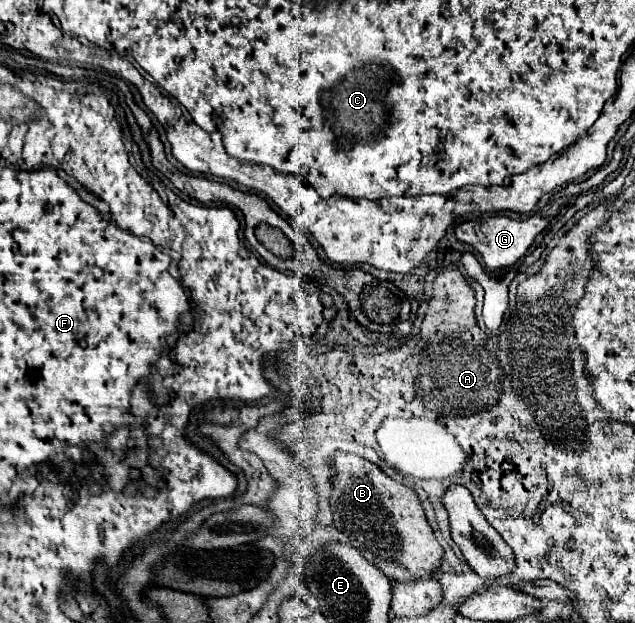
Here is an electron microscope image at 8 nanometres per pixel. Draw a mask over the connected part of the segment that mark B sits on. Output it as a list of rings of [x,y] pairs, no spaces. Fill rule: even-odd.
[[[338,451],[332,459],[332,495],[330,507],[334,525],[348,541],[384,575],[392,579],[416,579],[416,575],[432,575],[440,567],[442,547],[438,545],[412,487],[388,477],[378,465]]]

